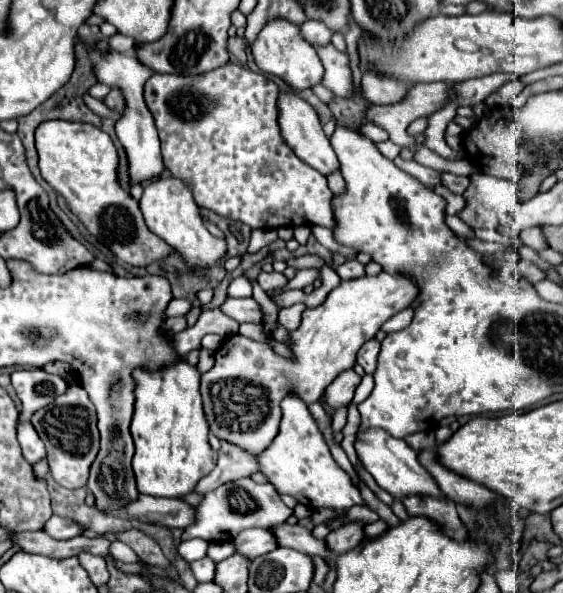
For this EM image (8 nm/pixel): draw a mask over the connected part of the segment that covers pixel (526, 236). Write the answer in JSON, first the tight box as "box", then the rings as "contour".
{"box":[520,228,546,250],"contour":[[[528,228],[528,230],[524,230],[524,232],[520,234],[520,238],[522,238],[522,242],[524,242],[526,246],[530,246],[530,248],[534,248],[534,250],[542,250],[542,248],[546,246],[546,242],[542,240],[542,230],[540,230],[540,228]]]}

